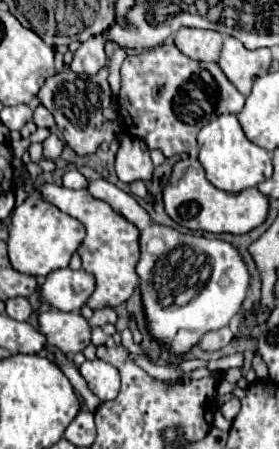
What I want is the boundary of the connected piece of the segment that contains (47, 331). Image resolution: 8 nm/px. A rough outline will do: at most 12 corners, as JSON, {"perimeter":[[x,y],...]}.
{"perimeter":[[80,312],[38,316],[38,332],[64,354],[90,344]]}

